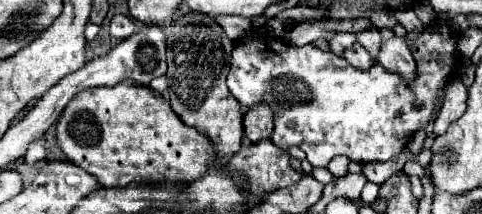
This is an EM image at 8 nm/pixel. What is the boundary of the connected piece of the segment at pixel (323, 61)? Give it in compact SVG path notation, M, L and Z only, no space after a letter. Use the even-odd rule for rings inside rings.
M440 18L432 20L414 44L412 54L418 64L418 78L410 86L406 86L396 74L386 72L380 64L374 64L370 70L362 72L352 68L342 56L324 52L314 44L290 46L274 38L274 46L268 46L266 42L256 38L272 36L254 36L250 40L236 42L232 50L232 62L228 72L230 94L238 100L244 110L258 104L270 106L270 110L274 112L274 144L282 150L290 150L292 146L302 148L312 166L328 166L328 162L338 154L344 154L354 162L390 160L410 142L412 134L420 126L428 124L436 96L444 92L446 80L452 78L454 72L458 72L458 62L462 62L462 56L456 46L458 30L450 28L448 22Z

